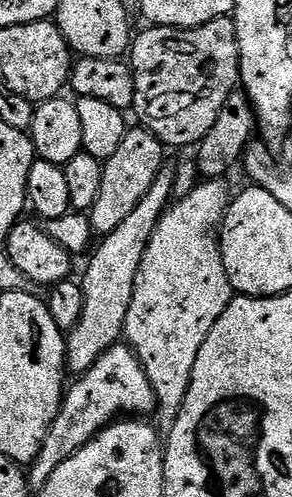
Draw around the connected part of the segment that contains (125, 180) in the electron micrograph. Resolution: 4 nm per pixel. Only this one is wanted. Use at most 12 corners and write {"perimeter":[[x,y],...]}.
{"perimeter":[[126,128],[87,216],[115,231],[151,191],[166,146]]}

